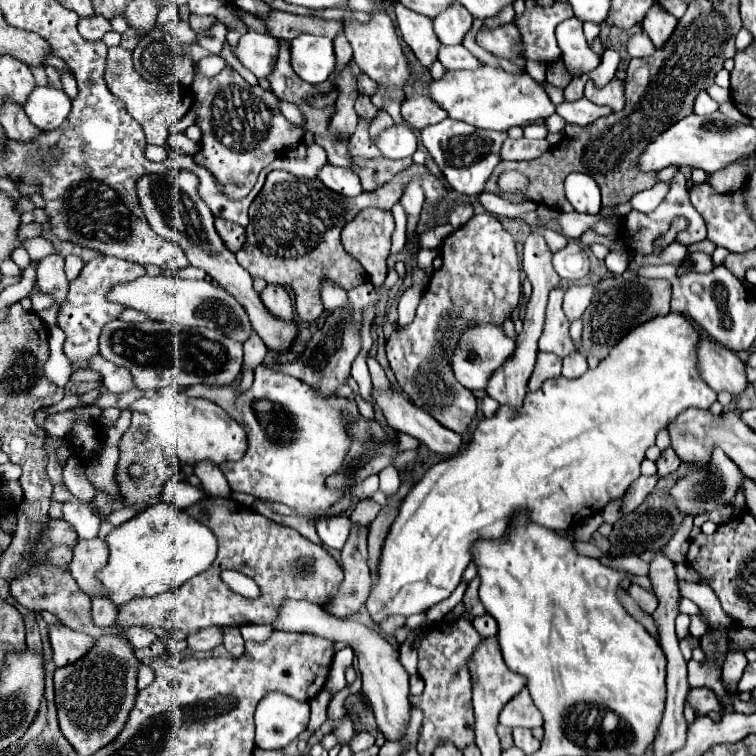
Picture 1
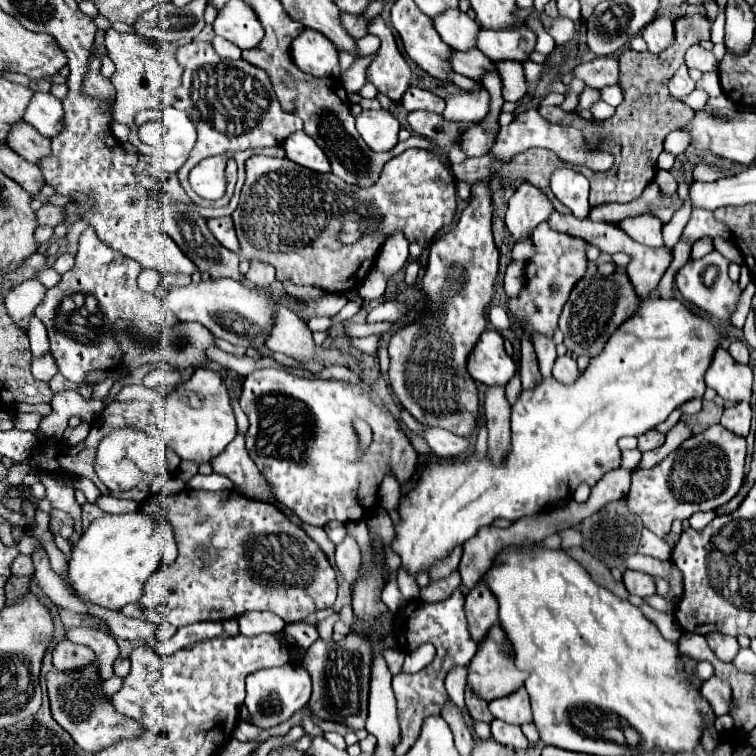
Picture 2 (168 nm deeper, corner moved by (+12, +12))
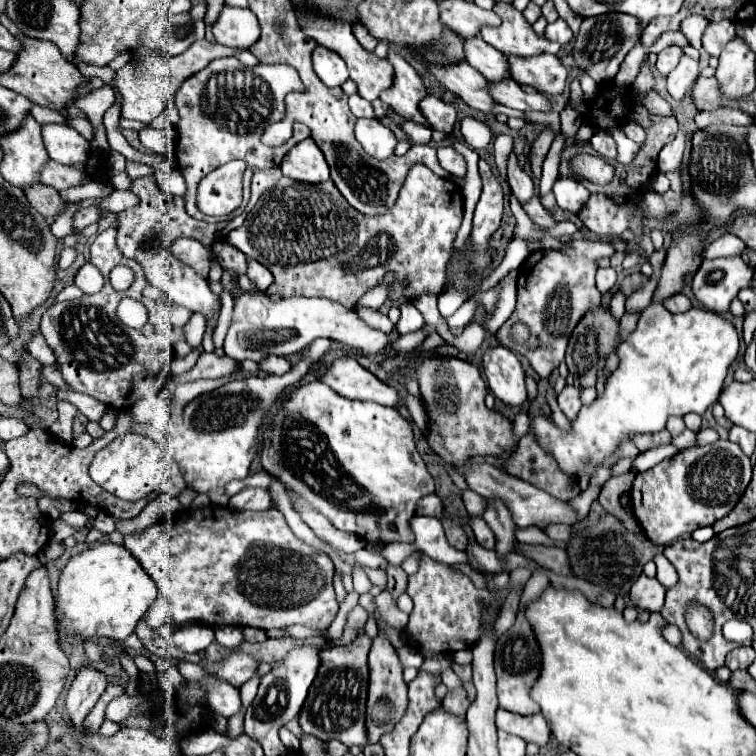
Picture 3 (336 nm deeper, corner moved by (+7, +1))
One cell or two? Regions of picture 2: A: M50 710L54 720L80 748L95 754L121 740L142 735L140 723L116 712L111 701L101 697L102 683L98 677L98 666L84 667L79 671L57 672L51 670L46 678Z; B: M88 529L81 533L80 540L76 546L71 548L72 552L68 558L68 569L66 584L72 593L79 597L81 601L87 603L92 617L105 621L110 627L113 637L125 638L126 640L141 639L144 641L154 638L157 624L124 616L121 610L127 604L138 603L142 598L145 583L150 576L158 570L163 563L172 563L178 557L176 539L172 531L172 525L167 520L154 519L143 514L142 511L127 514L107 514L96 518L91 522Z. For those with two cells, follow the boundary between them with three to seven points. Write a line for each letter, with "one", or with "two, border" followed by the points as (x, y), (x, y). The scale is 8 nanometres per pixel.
A: one
B: two, border (87, 603), (104, 608), (120, 612)

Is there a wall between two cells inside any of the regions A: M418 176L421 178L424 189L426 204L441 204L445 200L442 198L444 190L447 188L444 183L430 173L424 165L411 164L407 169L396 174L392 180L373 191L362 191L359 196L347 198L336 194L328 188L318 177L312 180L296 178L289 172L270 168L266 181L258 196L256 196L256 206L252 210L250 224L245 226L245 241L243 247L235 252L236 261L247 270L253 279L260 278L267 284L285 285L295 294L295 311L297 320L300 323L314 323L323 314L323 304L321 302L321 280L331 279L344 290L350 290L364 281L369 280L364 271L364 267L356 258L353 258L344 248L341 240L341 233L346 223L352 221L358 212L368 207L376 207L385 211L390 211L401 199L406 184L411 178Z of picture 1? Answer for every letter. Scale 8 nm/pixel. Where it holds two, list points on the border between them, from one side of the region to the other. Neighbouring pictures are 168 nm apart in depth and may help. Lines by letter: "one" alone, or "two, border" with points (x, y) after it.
A: one

